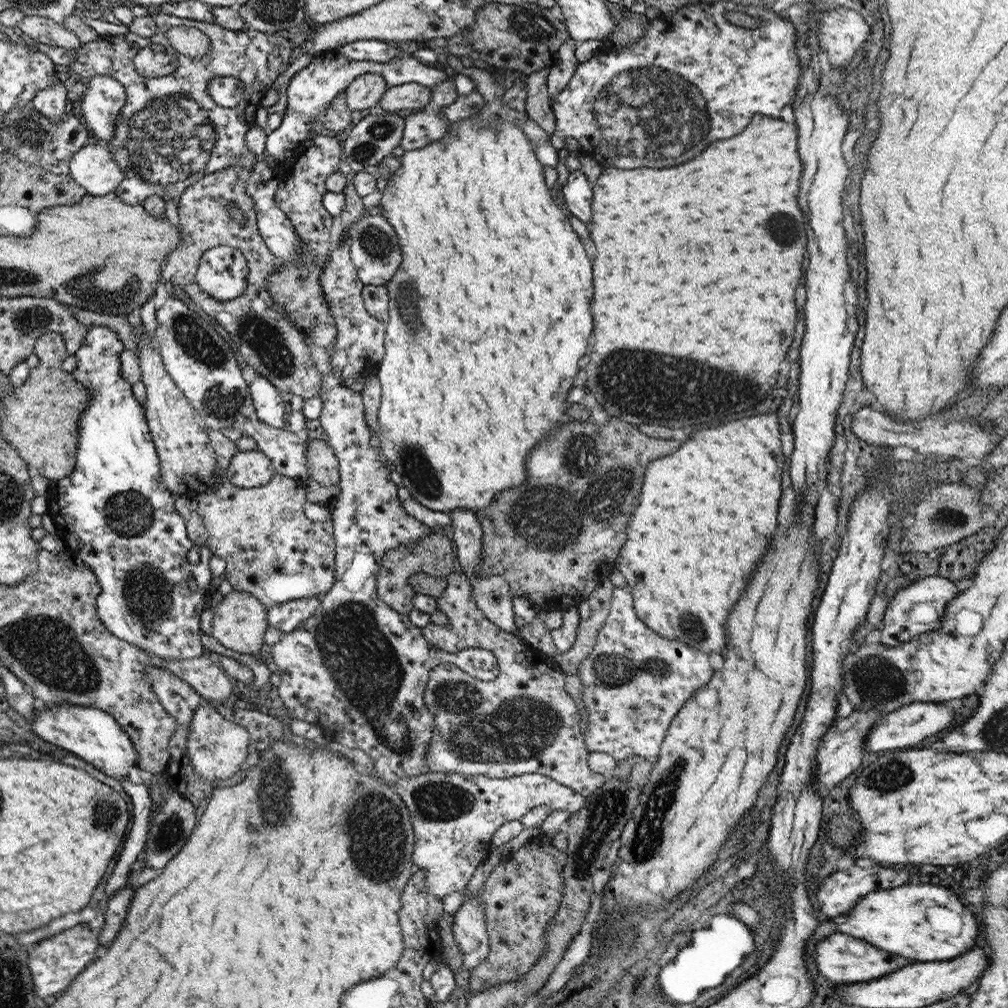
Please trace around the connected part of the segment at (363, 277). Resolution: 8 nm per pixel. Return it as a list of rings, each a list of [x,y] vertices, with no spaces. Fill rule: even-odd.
[[[368,214],[356,222],[349,230],[351,260],[356,268],[356,274],[363,284],[385,286],[394,276],[402,262],[402,252],[395,237],[395,231],[382,215]]]

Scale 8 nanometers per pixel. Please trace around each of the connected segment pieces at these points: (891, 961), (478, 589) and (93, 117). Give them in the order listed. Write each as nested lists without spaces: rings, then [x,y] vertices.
[[[832,934],[826,940],[818,942],[814,962],[818,966],[818,972],[824,978],[842,984],[842,982],[866,982],[866,980],[872,980],[878,976],[886,976],[886,974],[906,966],[910,960],[904,960],[898,956],[888,956],[888,952],[882,952],[870,944],[864,944],[862,940],[856,940],[856,938],[850,938],[844,934]]]
[[[465,576],[474,592],[474,600],[484,612],[484,616],[494,622],[504,632],[517,633],[514,623],[513,599],[510,586],[503,576],[472,577]]]
[[[94,75],[89,81],[82,95],[80,112],[88,129],[108,145],[114,137],[114,125],[119,120],[120,111],[126,104],[125,88],[108,75]]]

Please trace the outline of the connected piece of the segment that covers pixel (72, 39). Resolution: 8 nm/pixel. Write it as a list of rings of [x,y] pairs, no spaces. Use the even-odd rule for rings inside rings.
[[[24,15],[17,26],[35,42],[42,42],[42,44],[62,46],[76,51],[84,45],[76,34],[51,18]]]

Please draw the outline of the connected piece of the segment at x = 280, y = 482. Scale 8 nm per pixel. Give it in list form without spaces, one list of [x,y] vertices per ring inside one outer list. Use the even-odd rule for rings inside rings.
[[[275,473],[272,480],[258,488],[244,488],[225,480],[216,489],[198,494],[198,514],[204,528],[210,533],[206,540],[213,556],[220,556],[226,562],[226,580],[234,590],[255,596],[264,608],[288,601],[307,599],[314,595],[323,596],[336,582],[335,538],[332,509],[334,501],[328,503],[330,519],[323,522],[310,520],[304,512],[306,489],[301,479],[288,478]]]

